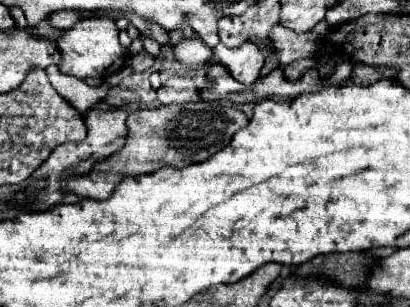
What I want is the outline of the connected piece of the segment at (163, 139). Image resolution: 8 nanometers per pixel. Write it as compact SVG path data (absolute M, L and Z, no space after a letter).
M186 103L186 105L160 105L156 109L140 109L128 115L128 141L126 145L110 155L106 161L94 165L94 171L82 177L70 177L64 183L66 191L72 191L82 197L92 199L108 199L118 183L118 175L122 178L142 173L152 173L158 167L174 165L186 167L190 163L200 163L224 149L234 133L246 127L250 119L236 107L222 107L220 103Z

